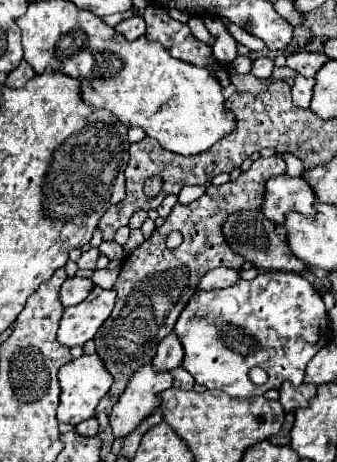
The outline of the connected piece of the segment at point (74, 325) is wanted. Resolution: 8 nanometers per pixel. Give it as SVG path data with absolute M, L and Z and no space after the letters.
M94 286L86 300L64 310L58 328L58 342L72 348L84 346L84 342L92 340L102 322L110 316L114 308L114 298L116 298L114 290Z

